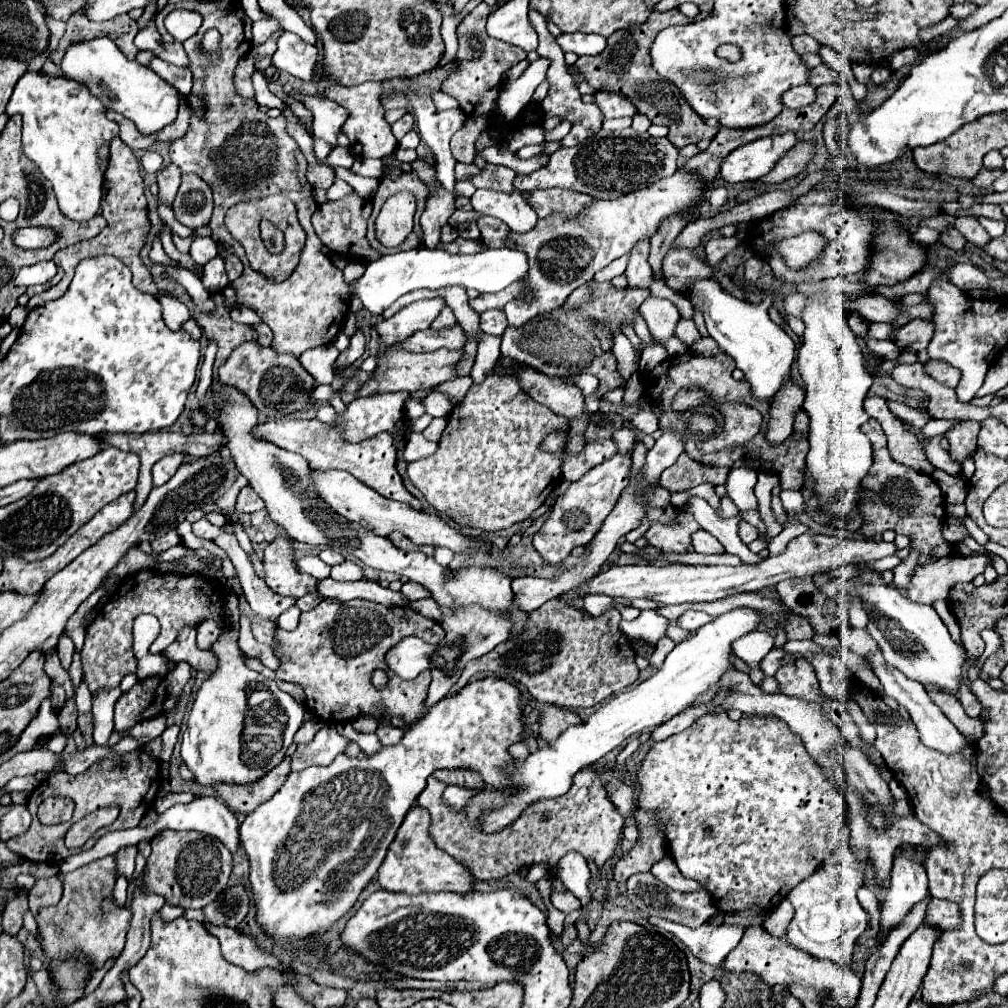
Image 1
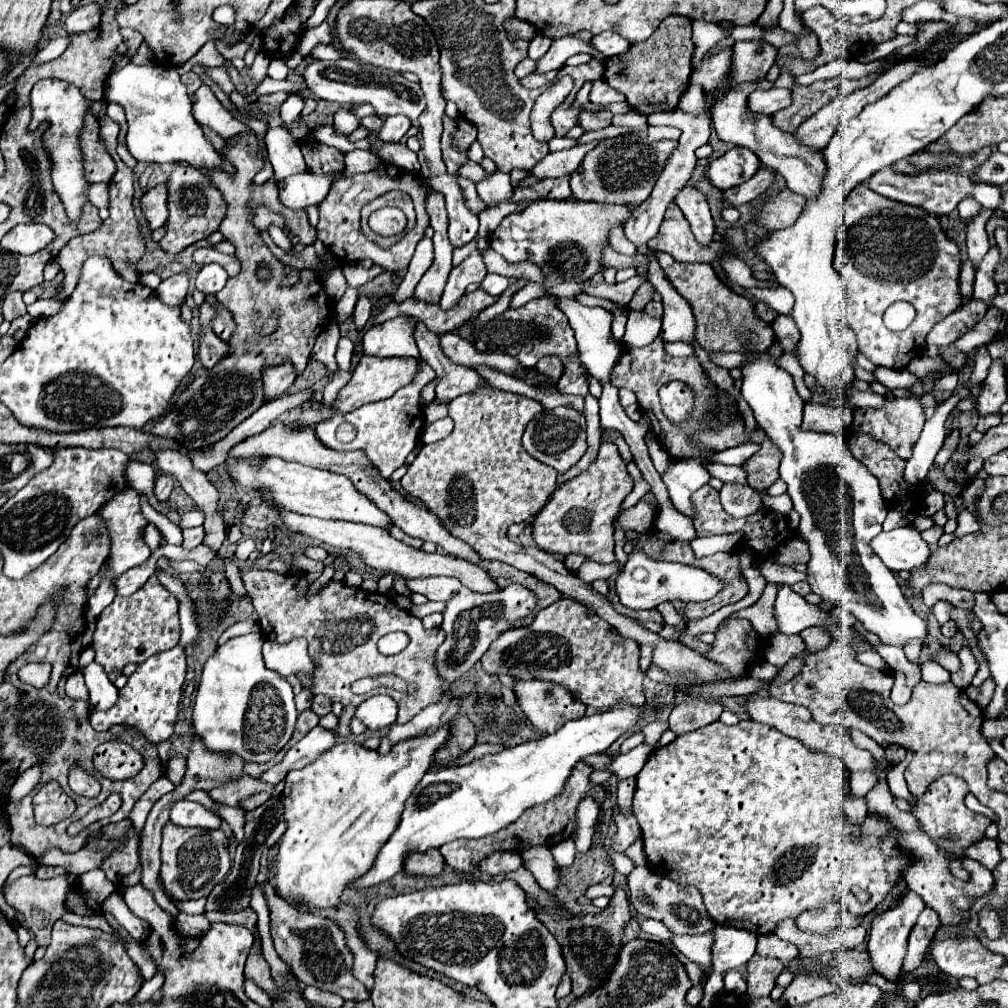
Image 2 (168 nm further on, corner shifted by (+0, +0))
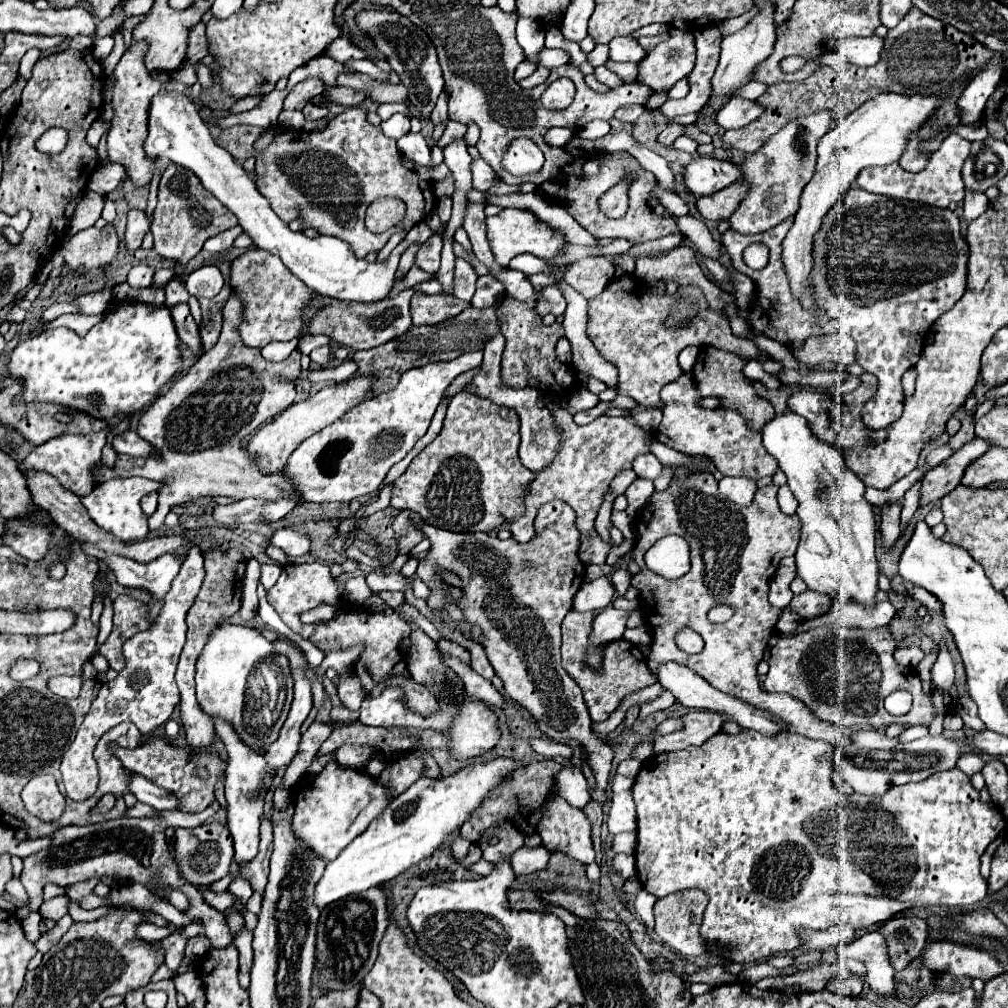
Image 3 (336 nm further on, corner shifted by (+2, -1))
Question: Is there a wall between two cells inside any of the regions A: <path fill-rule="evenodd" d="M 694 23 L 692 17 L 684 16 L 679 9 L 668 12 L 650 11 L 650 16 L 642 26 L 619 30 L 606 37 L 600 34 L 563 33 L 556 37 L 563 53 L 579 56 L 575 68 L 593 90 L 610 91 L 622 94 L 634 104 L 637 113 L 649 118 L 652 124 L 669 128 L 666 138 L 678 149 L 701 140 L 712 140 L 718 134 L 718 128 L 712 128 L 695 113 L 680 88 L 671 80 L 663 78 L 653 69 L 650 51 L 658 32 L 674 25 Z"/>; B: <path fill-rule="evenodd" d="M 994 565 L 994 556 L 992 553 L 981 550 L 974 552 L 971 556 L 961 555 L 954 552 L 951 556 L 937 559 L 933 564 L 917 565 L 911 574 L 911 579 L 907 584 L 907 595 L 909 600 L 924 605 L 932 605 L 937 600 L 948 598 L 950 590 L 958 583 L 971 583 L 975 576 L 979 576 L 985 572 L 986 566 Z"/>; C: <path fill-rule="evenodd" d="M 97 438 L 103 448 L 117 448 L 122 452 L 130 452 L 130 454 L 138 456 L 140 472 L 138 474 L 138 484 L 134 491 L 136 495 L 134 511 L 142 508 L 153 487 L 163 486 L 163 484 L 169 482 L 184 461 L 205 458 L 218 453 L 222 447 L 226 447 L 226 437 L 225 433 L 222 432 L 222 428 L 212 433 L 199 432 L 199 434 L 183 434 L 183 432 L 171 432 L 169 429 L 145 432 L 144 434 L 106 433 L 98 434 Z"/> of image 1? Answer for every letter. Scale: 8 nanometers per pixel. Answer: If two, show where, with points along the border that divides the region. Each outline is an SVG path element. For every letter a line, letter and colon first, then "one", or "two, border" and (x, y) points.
A: two, border (607, 37), (606, 46), (598, 53), (579, 57)
B: one
C: two, border (187, 459), (180, 452), (174, 452), (159, 459), (151, 469), (151, 479), (154, 486)

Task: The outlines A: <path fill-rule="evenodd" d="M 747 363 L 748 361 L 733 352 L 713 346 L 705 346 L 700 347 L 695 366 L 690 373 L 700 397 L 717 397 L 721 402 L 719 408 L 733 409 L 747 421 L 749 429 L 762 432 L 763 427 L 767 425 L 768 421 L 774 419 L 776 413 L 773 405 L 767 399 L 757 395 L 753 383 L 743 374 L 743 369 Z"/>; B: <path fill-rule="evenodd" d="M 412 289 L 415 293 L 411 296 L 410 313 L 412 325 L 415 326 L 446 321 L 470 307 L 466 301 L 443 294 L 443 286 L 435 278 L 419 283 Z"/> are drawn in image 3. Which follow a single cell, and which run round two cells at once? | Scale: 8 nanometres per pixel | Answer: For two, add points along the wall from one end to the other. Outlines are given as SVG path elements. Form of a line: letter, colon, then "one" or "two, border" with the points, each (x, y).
A: one
B: two, border (415, 292), (429, 294), (442, 294)

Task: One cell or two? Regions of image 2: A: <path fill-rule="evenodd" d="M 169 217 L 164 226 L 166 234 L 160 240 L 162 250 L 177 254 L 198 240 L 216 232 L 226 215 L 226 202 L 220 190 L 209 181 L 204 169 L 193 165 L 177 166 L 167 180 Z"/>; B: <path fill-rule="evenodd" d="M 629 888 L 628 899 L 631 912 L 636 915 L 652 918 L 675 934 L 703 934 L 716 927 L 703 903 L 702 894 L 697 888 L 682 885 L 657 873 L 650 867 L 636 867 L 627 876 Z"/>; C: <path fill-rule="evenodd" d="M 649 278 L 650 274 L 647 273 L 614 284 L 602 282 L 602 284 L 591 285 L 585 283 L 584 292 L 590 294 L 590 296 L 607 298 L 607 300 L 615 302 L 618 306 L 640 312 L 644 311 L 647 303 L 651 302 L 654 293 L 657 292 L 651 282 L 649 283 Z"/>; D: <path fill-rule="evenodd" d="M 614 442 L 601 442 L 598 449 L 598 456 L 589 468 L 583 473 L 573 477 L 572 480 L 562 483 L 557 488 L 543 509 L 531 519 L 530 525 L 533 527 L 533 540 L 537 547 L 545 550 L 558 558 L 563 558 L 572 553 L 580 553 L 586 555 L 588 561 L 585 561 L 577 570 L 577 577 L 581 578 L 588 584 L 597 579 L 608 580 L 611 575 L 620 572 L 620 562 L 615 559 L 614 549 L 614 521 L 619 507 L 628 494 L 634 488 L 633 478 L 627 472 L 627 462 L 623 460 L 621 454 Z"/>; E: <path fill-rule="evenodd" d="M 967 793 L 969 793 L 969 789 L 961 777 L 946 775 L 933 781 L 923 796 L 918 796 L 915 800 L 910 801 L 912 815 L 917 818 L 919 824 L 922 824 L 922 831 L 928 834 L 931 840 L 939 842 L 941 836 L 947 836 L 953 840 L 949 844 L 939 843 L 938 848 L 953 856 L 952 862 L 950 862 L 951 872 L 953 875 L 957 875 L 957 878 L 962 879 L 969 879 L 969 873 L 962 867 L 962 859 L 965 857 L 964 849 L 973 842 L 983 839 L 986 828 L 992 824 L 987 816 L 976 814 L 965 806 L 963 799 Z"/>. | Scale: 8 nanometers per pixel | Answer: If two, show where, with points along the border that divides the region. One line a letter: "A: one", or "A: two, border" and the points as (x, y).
A: one
B: one
C: two, border (648, 282), (645, 281), (634, 292), (628, 304), (629, 308)
D: two, border (588, 560), (593, 559), (598, 562), (615, 560)
E: one

